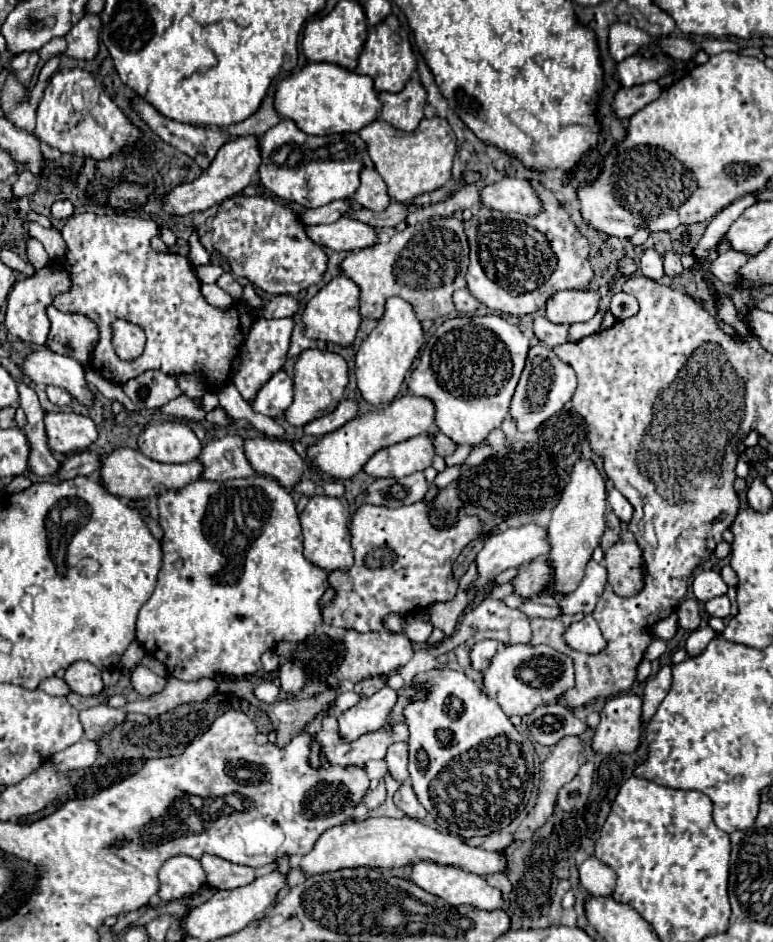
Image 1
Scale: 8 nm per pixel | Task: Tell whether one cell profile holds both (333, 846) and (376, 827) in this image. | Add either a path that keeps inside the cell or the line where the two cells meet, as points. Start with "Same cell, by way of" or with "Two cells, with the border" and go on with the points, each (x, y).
Same cell, by way of (354, 835)

